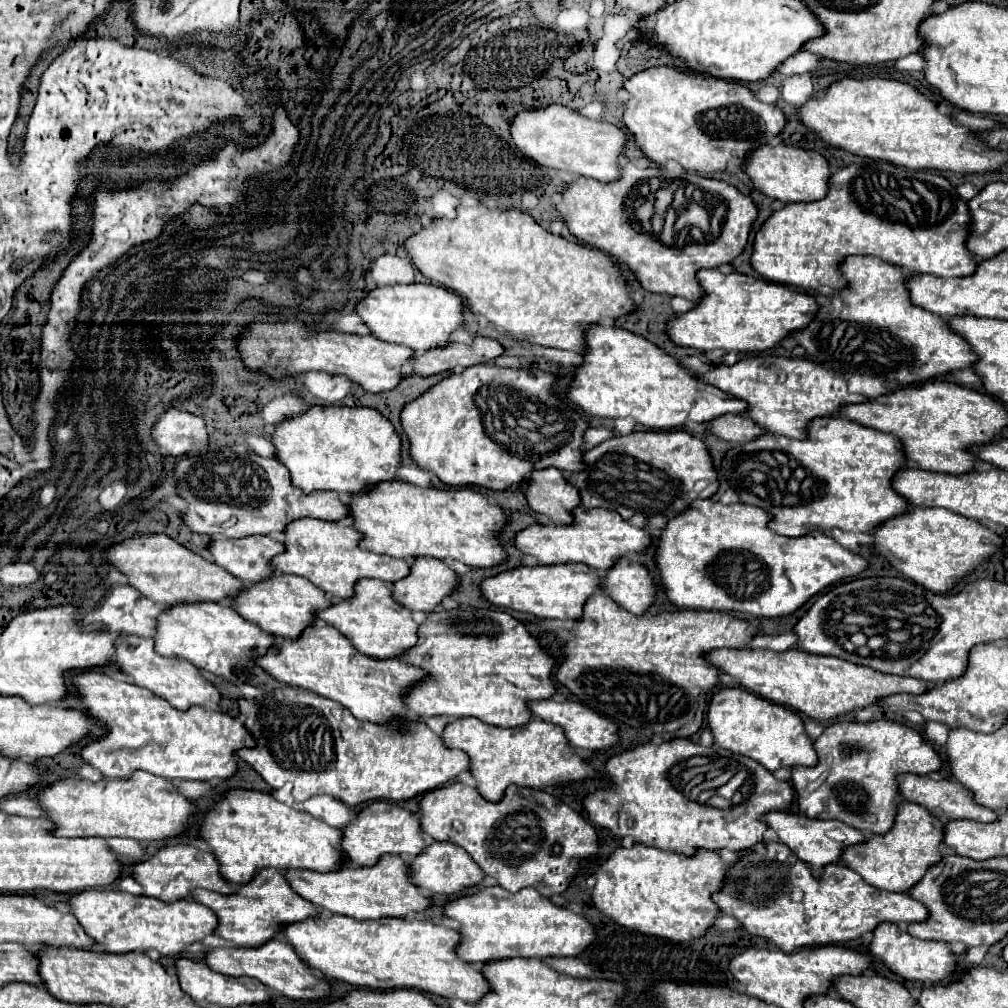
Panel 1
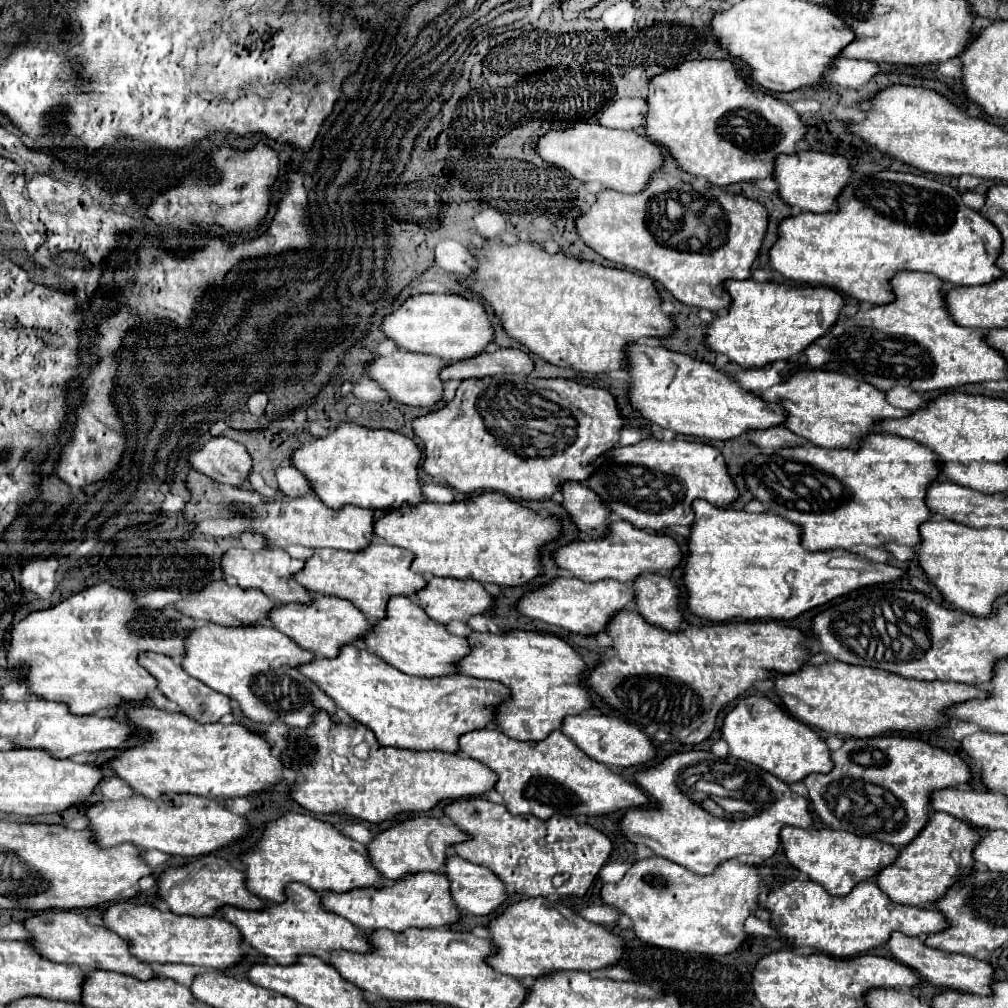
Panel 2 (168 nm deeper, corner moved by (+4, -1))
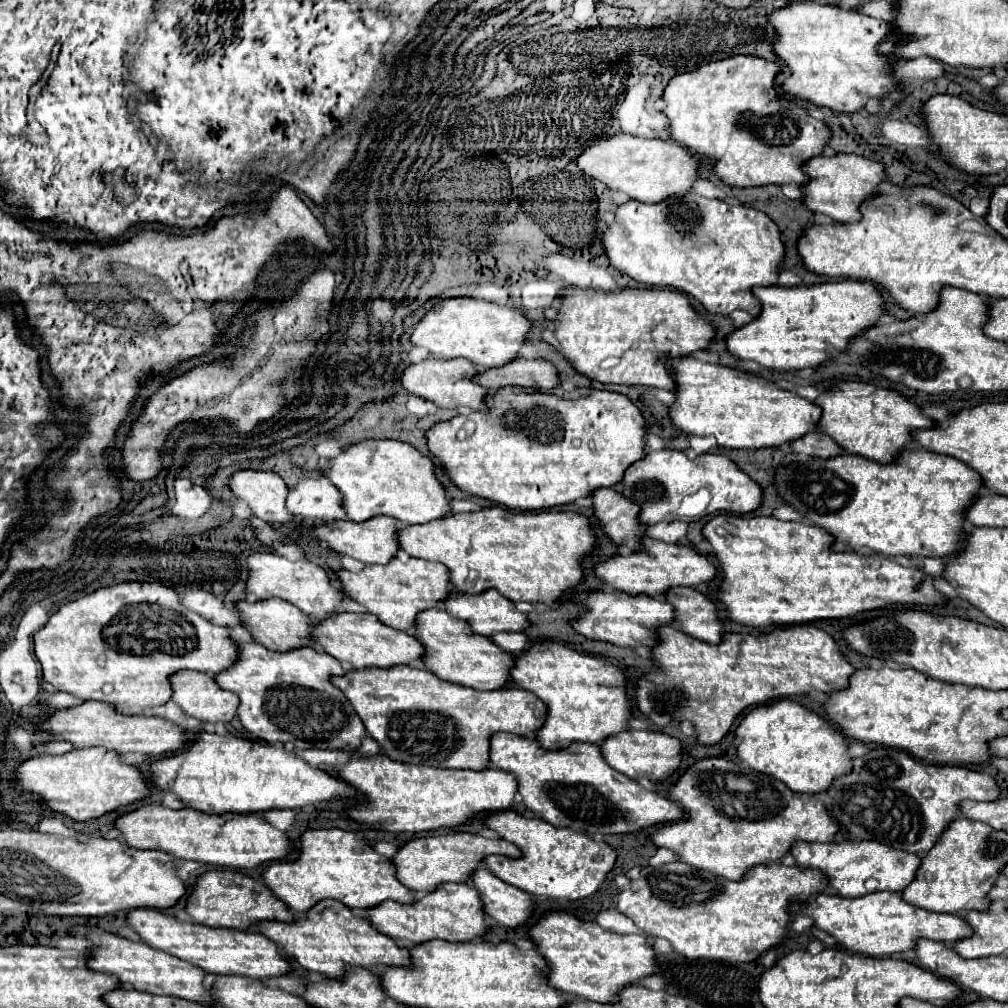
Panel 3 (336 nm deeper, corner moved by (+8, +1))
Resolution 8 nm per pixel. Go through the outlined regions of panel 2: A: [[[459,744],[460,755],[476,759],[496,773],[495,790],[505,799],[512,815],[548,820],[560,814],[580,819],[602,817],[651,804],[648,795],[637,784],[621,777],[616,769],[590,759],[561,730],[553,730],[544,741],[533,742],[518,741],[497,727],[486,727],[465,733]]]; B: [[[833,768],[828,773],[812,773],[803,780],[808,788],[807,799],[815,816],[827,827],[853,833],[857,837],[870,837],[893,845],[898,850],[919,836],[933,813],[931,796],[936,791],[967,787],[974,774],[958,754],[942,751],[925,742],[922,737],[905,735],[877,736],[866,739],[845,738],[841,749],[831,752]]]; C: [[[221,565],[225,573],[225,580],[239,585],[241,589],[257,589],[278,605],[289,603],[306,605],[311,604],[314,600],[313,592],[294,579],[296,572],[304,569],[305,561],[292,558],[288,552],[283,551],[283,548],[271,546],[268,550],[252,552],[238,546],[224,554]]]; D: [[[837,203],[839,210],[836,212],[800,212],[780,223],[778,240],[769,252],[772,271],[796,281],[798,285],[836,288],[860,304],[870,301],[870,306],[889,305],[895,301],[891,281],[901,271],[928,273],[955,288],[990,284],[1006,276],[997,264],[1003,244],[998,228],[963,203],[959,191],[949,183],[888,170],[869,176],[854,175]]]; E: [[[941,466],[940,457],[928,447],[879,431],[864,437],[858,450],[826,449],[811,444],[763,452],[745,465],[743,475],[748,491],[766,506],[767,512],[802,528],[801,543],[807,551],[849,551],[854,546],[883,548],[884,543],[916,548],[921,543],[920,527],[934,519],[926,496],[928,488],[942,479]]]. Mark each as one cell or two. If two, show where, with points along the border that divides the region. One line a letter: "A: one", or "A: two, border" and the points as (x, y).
A: one
B: one
C: one
D: one
E: one

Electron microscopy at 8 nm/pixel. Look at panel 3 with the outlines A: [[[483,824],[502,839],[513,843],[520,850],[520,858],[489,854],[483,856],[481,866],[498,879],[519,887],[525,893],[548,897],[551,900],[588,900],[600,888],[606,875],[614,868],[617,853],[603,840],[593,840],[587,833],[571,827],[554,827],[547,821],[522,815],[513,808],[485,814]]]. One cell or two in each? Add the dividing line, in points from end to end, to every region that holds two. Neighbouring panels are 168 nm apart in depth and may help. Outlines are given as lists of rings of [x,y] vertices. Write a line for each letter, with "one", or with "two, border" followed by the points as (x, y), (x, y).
A: one

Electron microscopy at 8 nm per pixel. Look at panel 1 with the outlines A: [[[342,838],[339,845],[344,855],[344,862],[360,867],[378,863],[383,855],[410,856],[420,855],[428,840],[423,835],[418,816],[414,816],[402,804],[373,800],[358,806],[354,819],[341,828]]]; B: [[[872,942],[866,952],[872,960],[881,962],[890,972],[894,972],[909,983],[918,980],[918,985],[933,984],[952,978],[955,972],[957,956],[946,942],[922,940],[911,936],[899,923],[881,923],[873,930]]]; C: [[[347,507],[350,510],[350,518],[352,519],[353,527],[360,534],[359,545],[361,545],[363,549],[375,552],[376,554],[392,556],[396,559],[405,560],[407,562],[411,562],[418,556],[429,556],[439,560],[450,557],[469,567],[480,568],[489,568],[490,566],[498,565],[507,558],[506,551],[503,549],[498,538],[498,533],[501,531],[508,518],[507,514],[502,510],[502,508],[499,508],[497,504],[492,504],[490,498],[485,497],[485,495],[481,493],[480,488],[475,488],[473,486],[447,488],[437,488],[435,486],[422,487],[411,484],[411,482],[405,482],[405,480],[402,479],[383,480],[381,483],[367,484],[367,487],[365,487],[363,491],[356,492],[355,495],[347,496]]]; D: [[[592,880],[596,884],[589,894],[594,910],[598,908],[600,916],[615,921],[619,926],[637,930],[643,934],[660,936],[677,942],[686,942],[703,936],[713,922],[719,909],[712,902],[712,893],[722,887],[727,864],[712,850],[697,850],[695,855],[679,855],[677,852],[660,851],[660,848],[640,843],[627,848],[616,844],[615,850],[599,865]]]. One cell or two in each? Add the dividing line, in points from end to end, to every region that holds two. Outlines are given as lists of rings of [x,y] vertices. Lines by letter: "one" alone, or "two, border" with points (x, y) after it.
A: one
B: one
C: one
D: one

